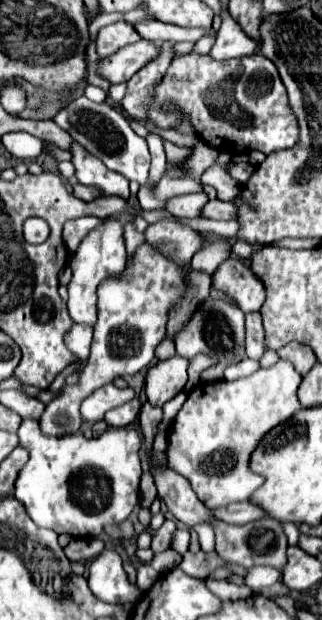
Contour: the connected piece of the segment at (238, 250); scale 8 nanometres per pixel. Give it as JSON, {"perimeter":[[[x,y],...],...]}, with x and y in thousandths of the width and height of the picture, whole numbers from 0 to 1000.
{"perimeter":[[[752,387],[745,394],[733,394],[733,397],[727,397],[727,406],[720,406],[720,410],[727,410],[727,413],[739,413],[739,416],[758,416],[758,419],[764,419],[764,416],[776,416],[776,410],[789,410],[789,406],[795,406],[795,403],[807,403],[807,400],[820,400],[820,397],[814,397],[814,394],[783,397],[783,394],[770,394],[764,387]]]}

